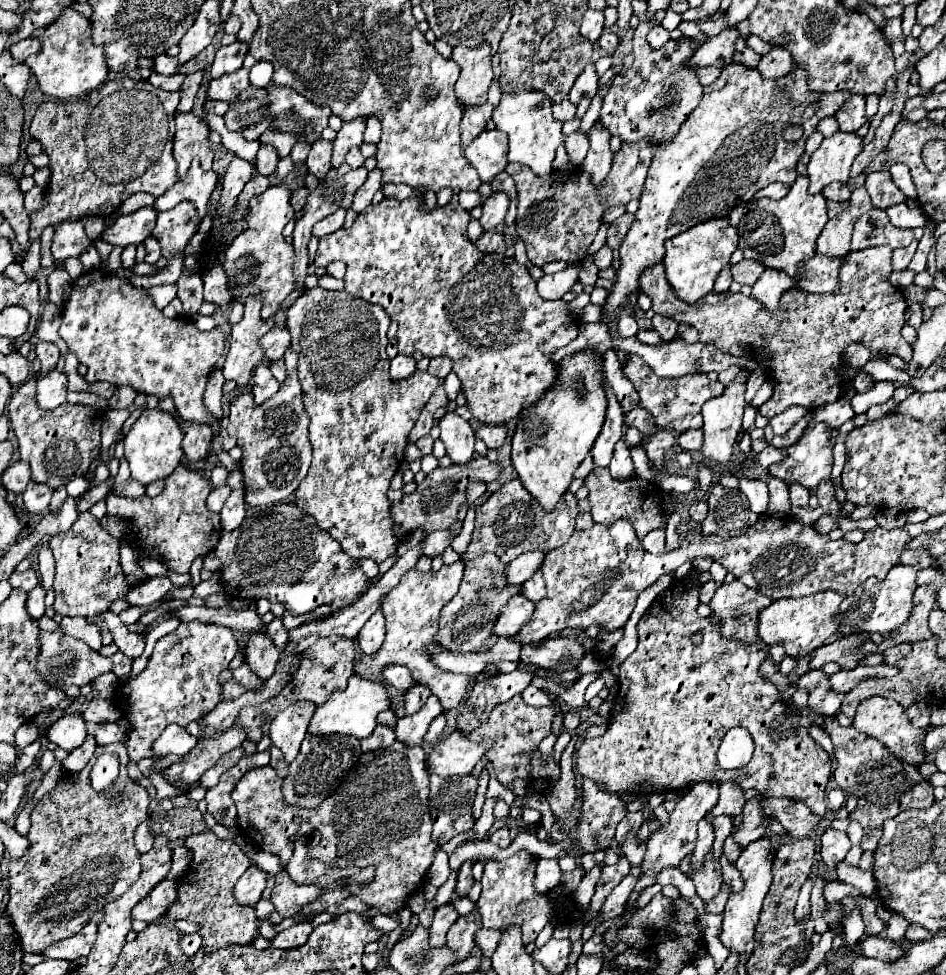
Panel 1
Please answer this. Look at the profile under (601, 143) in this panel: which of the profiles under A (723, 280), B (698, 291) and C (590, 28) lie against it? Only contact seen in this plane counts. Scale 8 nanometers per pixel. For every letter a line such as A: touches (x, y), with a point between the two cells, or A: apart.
A: apart
B: apart
C: apart

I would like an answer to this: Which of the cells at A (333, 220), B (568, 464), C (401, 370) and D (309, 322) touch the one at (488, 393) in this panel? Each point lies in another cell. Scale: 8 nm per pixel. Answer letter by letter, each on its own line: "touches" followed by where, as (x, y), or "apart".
A: touches (331, 232)
B: touches (545, 394)
C: touches (405, 355)
D: touches (370, 302)

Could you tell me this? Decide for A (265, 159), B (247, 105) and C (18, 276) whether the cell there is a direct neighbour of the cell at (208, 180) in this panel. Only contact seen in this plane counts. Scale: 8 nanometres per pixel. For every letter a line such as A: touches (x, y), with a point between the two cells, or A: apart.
A: apart
B: apart
C: apart

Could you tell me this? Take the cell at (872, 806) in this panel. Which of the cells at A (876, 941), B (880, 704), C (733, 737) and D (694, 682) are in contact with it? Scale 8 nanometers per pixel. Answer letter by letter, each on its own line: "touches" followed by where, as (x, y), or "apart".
A: apart
B: touches (884, 746)
C: apart
D: touches (832, 767)

